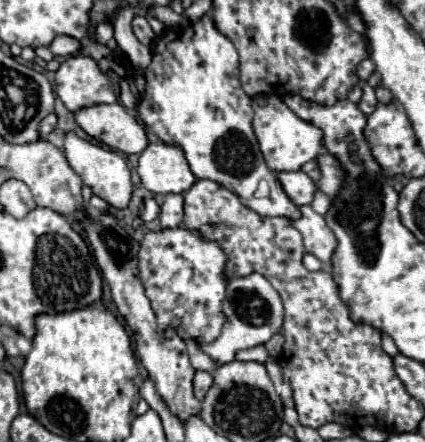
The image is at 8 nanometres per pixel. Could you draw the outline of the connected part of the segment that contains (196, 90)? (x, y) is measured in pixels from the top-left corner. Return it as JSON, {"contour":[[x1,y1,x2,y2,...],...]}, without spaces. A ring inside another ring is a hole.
{"contour":[[208,16,200,18,196,24,182,24,176,28,166,28,150,48,152,62,144,70,146,94,138,102,138,118,148,130,156,134,164,144,176,144,184,150,190,170,196,178,208,178,222,184,226,190,236,192,242,204,256,210,260,216,284,216,294,220,298,216,298,206,286,196,278,184,276,172,270,170,258,148,258,140,252,130,252,98,240,86,238,72,238,52,234,44,222,36],[266,180,270,184,270,194,266,198,254,196,254,184]]}

